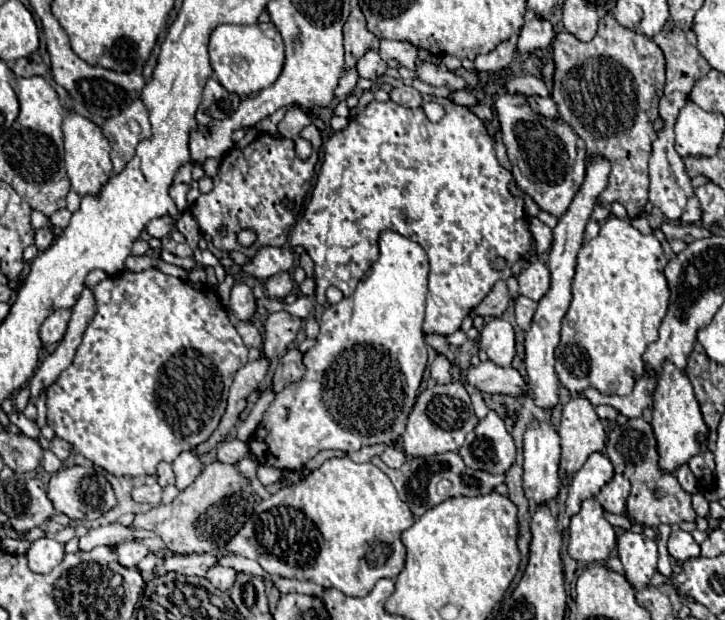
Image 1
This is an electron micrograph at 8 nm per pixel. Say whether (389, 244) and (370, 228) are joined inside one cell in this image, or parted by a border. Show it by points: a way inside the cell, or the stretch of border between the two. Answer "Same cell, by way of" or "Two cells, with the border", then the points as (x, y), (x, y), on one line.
Two cells, with the border (365, 276), (372, 267), (372, 264), (380, 257), (378, 238), (380, 237), (380, 232), (384, 230), (399, 232), (402, 236), (416, 241), (428, 255)

